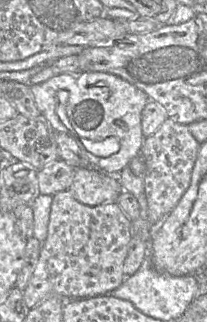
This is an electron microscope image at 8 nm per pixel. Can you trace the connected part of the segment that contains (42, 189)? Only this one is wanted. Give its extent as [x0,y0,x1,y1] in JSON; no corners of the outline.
[38,159,76,195]

